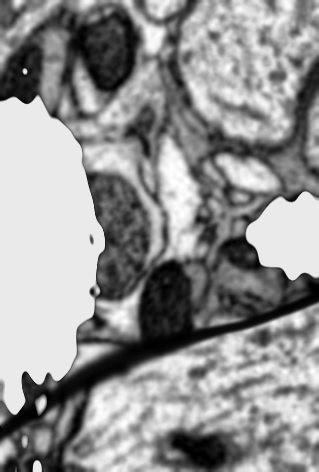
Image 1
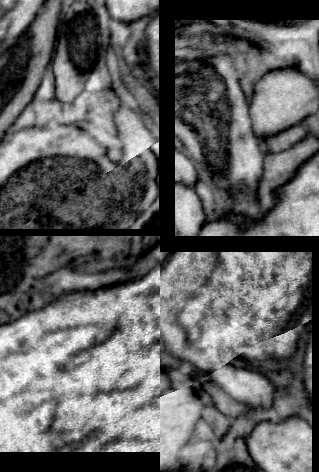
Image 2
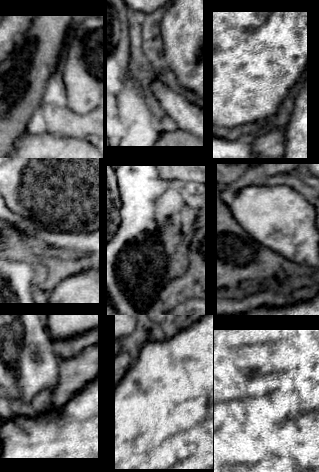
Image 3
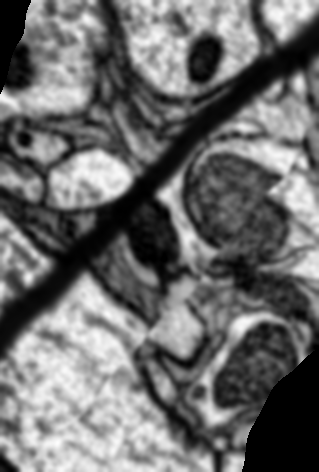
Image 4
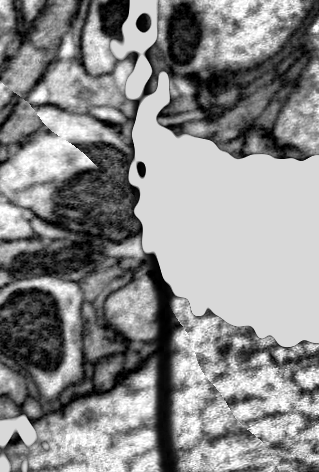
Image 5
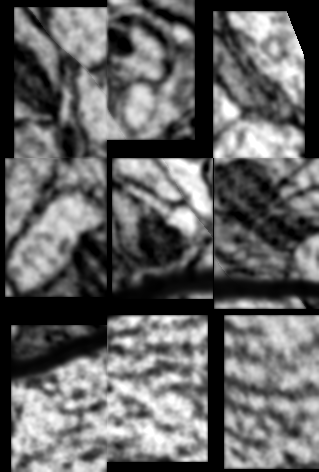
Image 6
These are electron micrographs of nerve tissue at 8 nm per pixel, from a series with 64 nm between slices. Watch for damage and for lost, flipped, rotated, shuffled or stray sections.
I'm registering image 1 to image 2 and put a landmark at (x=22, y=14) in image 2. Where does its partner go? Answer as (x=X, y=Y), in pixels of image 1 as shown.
(x=31, y=14)

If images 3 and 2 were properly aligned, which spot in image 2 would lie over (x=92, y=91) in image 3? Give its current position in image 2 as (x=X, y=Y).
(x=76, y=78)

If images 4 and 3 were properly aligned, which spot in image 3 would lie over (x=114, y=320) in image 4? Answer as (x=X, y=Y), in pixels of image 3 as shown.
(x=161, y=355)

